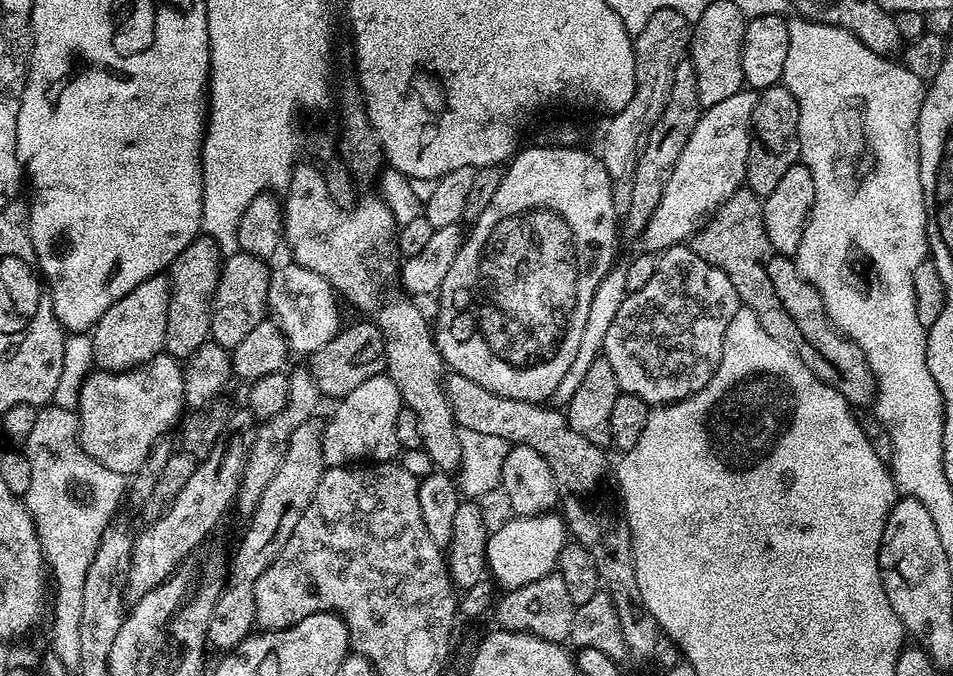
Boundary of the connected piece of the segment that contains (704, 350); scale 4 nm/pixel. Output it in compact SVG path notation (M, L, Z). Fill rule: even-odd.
M684 244L664 249L659 253L650 282L646 282L642 290L628 294L622 306L618 306L618 314L606 334L602 356L614 366L614 378L618 378L621 393L642 398L642 402L649 406L663 406L676 404L705 388L714 370L718 370L726 326L730 326L740 307L740 299L730 278L726 278L718 266L710 266L710 262Z

